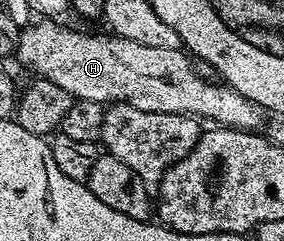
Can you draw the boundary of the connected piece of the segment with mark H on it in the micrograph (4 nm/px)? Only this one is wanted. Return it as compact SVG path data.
M39 21L36 27L24 26L19 32L19 43L17 48L17 58L28 67L40 79L48 79L53 81L53 85L61 85L61 89L65 89L65 93L69 93L74 100L84 99L85 101L99 102L104 105L112 103L124 103L125 105L133 105L133 109L145 109L145 113L173 113L174 115L194 115L200 121L212 119L212 124L221 127L234 127L236 131L255 131L263 123L265 112L263 108L257 106L253 101L249 101L249 97L245 97L241 93L237 93L226 85L220 85L218 82L210 83L207 79L202 79L201 76L195 72L196 64L182 50L176 47L154 47L153 45L141 45L132 39L120 39L114 33L106 33L107 35L82 35L79 31L70 31L67 27L62 27L59 21Z

